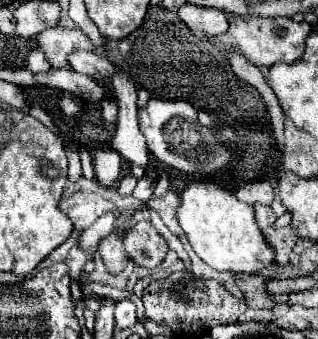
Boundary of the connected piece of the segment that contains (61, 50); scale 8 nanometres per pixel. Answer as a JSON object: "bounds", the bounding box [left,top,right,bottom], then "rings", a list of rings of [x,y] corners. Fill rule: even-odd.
{"bounds":[31,27,93,69],"rings":[[[51,27],[41,31],[37,37],[31,39],[33,49],[45,53],[51,69],[71,69],[67,55],[73,51],[93,51],[91,39],[81,29],[69,27]]]}

